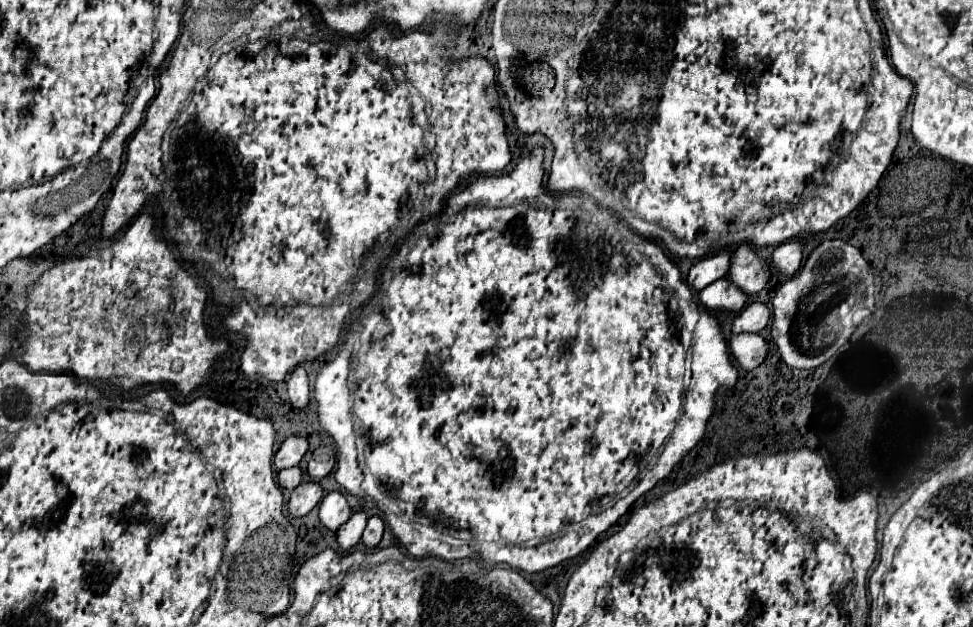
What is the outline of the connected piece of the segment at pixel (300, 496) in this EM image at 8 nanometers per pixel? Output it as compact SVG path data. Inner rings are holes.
M315 481L301 483L297 489L291 491L287 511L291 517L305 517L321 499L323 499L323 489L319 483Z

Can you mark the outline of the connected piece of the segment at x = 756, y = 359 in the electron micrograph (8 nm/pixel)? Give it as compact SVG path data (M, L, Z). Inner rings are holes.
M757 333L733 335L729 339L729 347L731 347L733 357L739 361L739 365L747 371L759 367L765 361L767 353L769 353L767 341Z

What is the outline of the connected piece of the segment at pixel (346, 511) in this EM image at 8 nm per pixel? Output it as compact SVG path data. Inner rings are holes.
M329 493L321 501L319 521L327 529L337 531L349 517L351 517L351 509L349 509L349 505L347 505L347 501L345 501L345 497L341 493Z

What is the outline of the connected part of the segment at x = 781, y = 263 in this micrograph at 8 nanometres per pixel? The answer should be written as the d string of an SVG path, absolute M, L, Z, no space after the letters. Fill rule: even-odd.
M789 241L783 243L775 249L775 253L771 255L771 265L781 271L783 275L793 275L799 271L801 263L803 263L803 249L805 245L801 241Z

